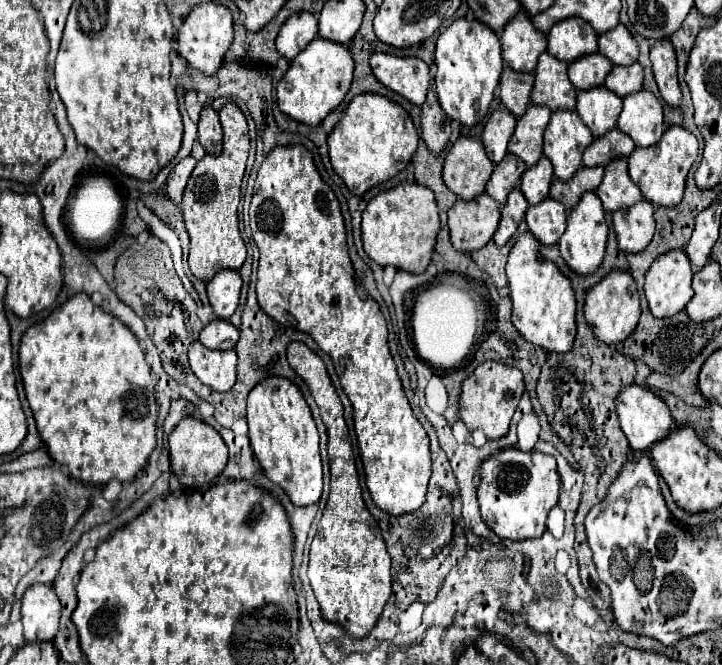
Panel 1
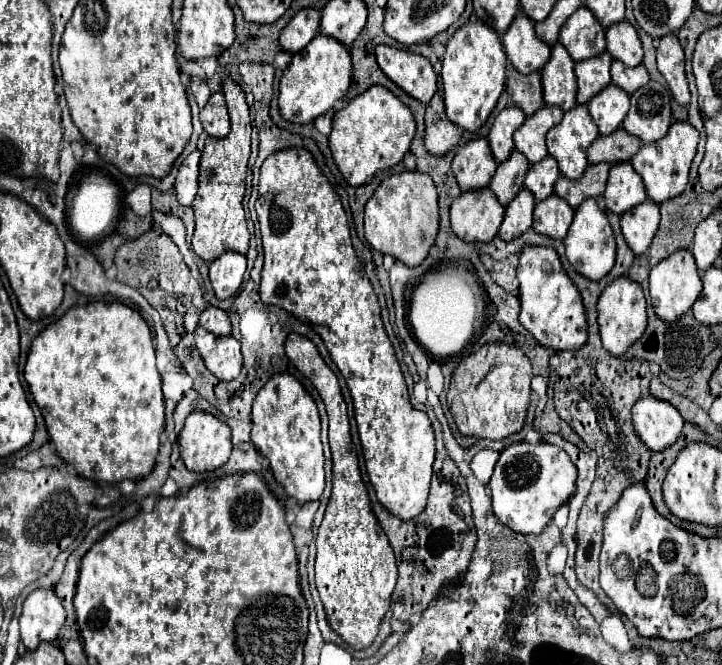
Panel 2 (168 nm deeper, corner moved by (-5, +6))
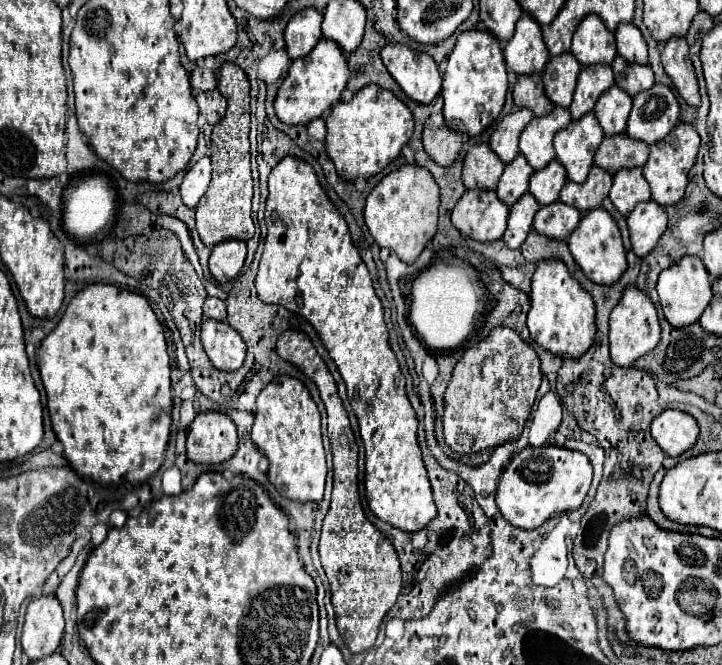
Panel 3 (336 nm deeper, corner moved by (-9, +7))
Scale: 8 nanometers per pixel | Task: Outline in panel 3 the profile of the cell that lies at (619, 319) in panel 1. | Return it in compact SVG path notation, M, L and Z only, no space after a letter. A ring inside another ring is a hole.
M629 287L627 293L623 293L619 305L613 309L609 319L609 347L611 347L611 361L619 367L631 367L639 357L655 349L661 337L661 327L657 319L657 309L651 303L651 299L639 291L637 287Z

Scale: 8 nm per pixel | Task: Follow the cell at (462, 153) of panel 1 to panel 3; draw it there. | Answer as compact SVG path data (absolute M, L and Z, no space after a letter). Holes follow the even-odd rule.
M487 145L469 147L463 163L463 183L467 189L495 189L503 173L503 163Z

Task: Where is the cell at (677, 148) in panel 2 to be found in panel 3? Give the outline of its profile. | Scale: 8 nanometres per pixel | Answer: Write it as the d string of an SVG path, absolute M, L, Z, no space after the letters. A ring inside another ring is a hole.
M679 123L663 141L657 141L651 145L649 159L643 165L643 177L651 185L653 201L667 207L667 205L675 205L683 197L685 185L687 185L687 173L695 163L697 151L699 151L699 133L689 123Z

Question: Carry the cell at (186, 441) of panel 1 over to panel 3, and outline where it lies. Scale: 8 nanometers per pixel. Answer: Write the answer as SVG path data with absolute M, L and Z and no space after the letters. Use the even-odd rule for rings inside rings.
M199 413L187 429L187 455L195 463L223 463L235 455L237 447L235 423L225 413Z

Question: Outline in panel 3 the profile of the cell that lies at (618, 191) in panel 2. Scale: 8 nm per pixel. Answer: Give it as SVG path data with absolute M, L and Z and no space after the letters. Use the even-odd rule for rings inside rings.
M639 167L621 169L613 175L613 187L609 191L609 199L617 207L621 215L629 215L637 203L649 201L649 185Z

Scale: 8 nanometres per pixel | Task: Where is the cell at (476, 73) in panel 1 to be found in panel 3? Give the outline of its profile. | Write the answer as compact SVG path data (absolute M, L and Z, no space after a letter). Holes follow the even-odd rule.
M465 31L459 35L453 53L447 59L447 69L443 73L443 117L449 129L479 135L489 127L501 113L507 97L507 65L503 59L501 43L489 31Z

